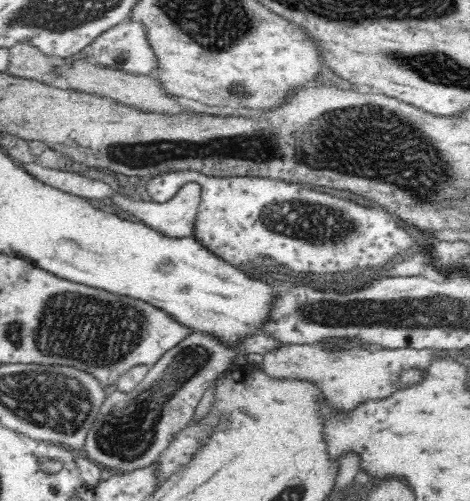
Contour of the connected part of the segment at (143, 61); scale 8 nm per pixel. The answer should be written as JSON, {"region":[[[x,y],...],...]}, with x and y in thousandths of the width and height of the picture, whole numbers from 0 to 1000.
{"region":[[[264,40],[253,48],[243,48],[243,54],[230,56],[206,72],[191,88],[191,94],[177,98],[170,112],[200,130],[247,142],[268,142],[272,148],[298,152],[326,154],[330,152],[332,138],[340,134],[336,114],[332,114],[323,88],[315,80],[306,48],[285,40]]]}

